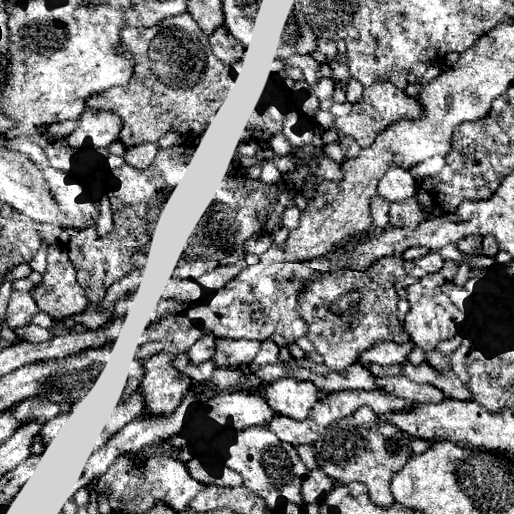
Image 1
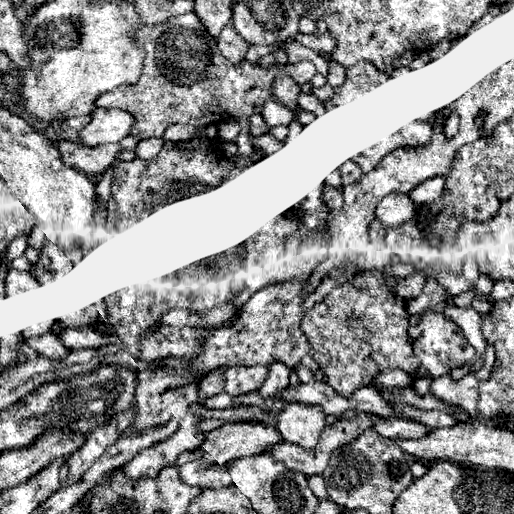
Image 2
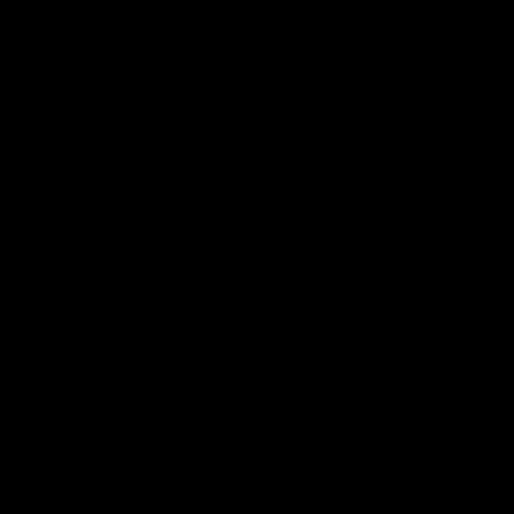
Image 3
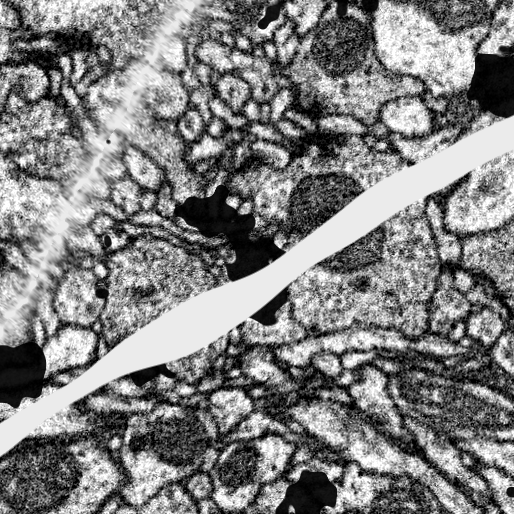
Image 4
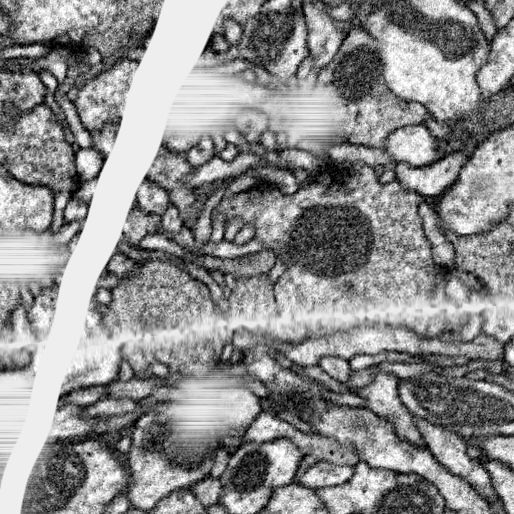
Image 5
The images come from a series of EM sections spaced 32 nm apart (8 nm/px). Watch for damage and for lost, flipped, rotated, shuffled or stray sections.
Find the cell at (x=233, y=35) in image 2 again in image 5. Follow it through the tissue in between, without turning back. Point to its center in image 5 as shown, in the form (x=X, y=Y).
(x=307, y=78)

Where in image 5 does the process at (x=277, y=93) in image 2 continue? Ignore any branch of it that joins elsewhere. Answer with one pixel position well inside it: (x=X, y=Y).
(x=253, y=125)

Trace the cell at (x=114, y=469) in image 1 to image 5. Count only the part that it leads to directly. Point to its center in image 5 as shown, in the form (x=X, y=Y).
(x=402, y=513)

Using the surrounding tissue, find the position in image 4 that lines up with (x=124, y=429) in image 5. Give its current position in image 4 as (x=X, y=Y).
(x=114, y=427)

